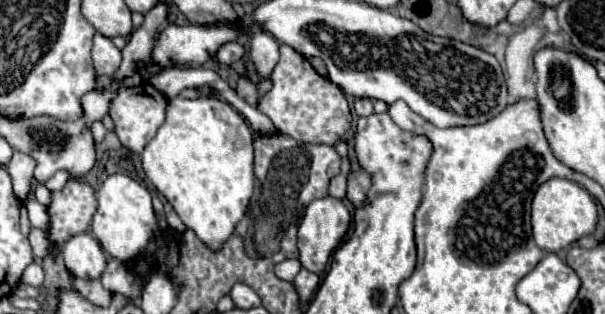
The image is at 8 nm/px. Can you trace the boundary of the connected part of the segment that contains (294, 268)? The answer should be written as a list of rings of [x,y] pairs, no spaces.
[[[283,260],[283,262],[275,264],[275,274],[285,282],[293,282],[293,278],[299,270],[301,270],[299,260]]]

